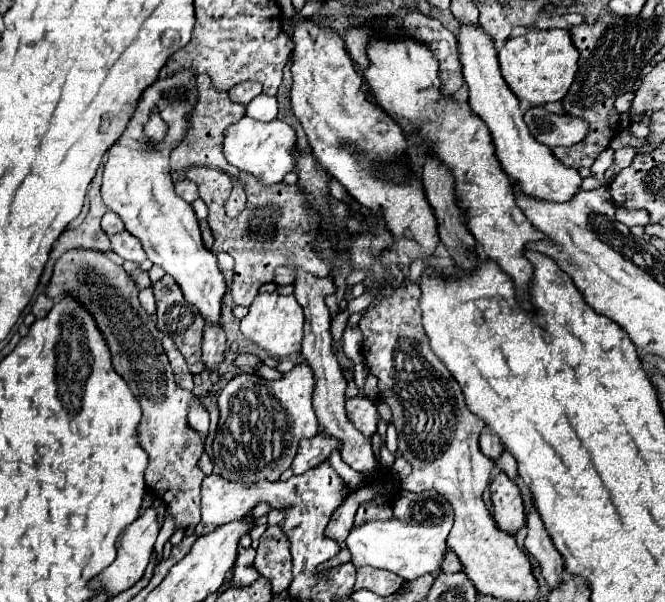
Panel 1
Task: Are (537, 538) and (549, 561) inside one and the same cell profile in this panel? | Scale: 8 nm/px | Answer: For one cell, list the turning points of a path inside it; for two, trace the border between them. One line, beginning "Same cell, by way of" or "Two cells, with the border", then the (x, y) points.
Same cell, by way of (539, 550)

